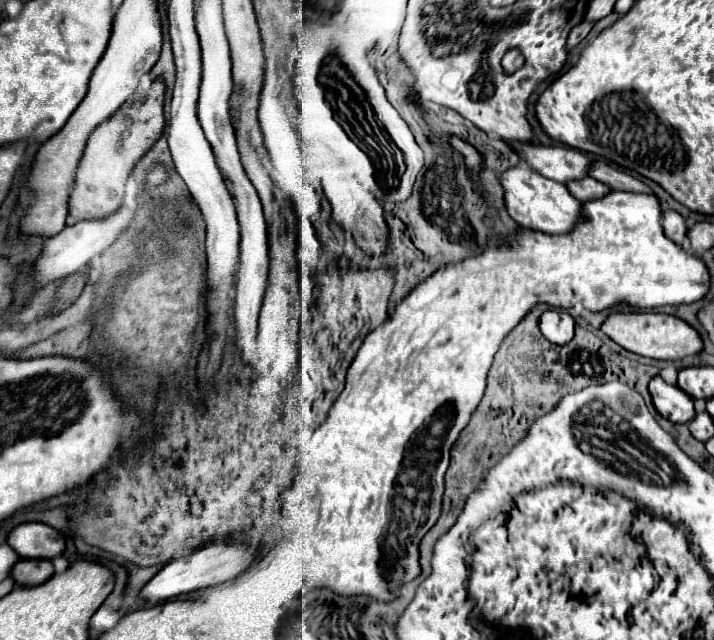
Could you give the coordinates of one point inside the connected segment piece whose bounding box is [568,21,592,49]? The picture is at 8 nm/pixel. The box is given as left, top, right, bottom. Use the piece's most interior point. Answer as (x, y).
(582, 29)

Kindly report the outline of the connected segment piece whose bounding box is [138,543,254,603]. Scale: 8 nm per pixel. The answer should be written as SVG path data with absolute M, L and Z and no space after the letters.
M210 543L206 547L196 549L188 557L182 557L182 559L176 559L176 561L170 561L168 565L164 565L140 589L138 595L148 603L164 603L170 597L190 593L190 591L196 591L196 589L204 589L204 587L210 587L210 585L224 583L224 581L240 575L252 561L254 561L254 555L244 545L238 545L238 543Z

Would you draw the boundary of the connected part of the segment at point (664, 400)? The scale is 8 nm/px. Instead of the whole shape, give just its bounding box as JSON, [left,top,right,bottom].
[650,377,694,423]

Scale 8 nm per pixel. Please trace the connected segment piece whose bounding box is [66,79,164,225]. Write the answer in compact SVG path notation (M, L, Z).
M156 79L142 99L142 103L126 107L102 123L88 139L84 155L78 163L76 185L68 201L66 225L74 225L84 219L104 219L120 209L124 197L124 185L134 169L136 161L152 147L164 129L164 81Z

